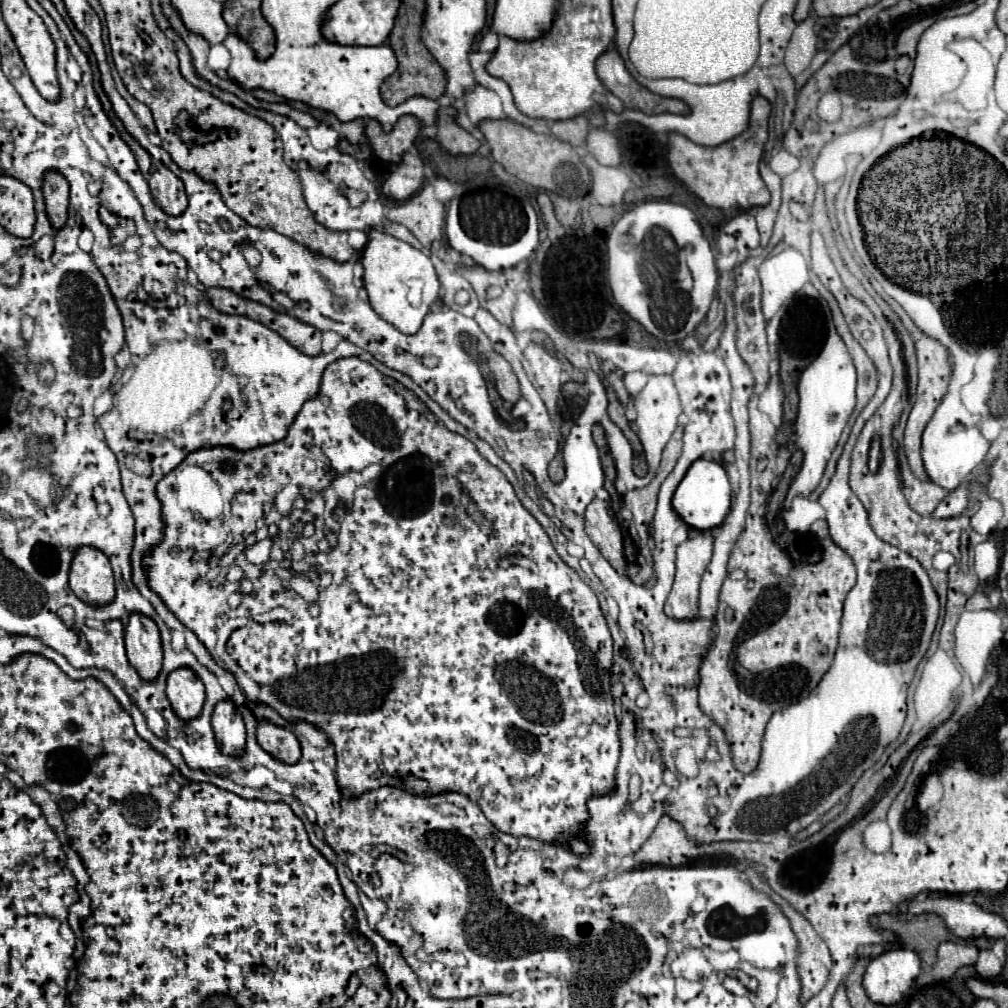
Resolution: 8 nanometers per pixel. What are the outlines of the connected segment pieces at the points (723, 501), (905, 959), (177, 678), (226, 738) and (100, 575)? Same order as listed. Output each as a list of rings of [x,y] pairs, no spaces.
[[[697,459],[689,471],[685,473],[683,481],[679,483],[675,495],[673,495],[673,509],[677,515],[695,529],[707,531],[711,527],[717,527],[723,523],[727,511],[731,505],[731,483],[721,463],[709,461],[709,459]]]
[[[895,949],[887,951],[867,965],[863,987],[871,1001],[881,1005],[895,1005],[913,985],[919,975],[921,961],[915,951]]]
[[[179,667],[167,675],[167,699],[181,719],[193,719],[203,707],[205,685],[189,667]]]
[[[223,699],[215,705],[211,725],[213,725],[215,737],[219,739],[227,755],[239,755],[239,751],[243,751],[245,725],[243,725],[241,711],[233,705],[231,699]]]
[[[79,547],[71,561],[69,587],[91,605],[105,605],[115,597],[113,571],[109,559],[95,547]]]

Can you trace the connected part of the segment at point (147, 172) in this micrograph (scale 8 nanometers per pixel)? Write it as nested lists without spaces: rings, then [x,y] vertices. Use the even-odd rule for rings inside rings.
[[[141,159],[139,161],[141,173],[149,183],[151,195],[155,203],[167,213],[167,215],[181,215],[187,209],[187,197],[183,189],[183,181],[175,177],[163,163],[155,159]]]

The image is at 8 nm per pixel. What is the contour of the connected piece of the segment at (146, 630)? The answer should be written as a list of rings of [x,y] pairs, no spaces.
[[[131,613],[125,621],[125,647],[129,663],[143,679],[155,679],[161,671],[163,651],[155,621],[141,613]]]

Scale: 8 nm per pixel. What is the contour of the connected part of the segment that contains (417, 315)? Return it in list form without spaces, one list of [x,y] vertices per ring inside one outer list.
[[[371,229],[369,241],[361,251],[361,263],[365,267],[363,283],[375,313],[387,323],[395,325],[401,333],[417,333],[425,315],[429,313],[429,307],[439,297],[439,279],[431,259],[393,235]]]

